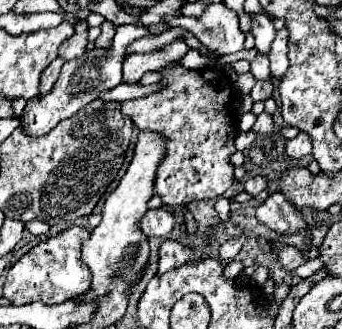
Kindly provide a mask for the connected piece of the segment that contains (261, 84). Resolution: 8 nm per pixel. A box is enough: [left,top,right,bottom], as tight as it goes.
[250,79,274,101]

